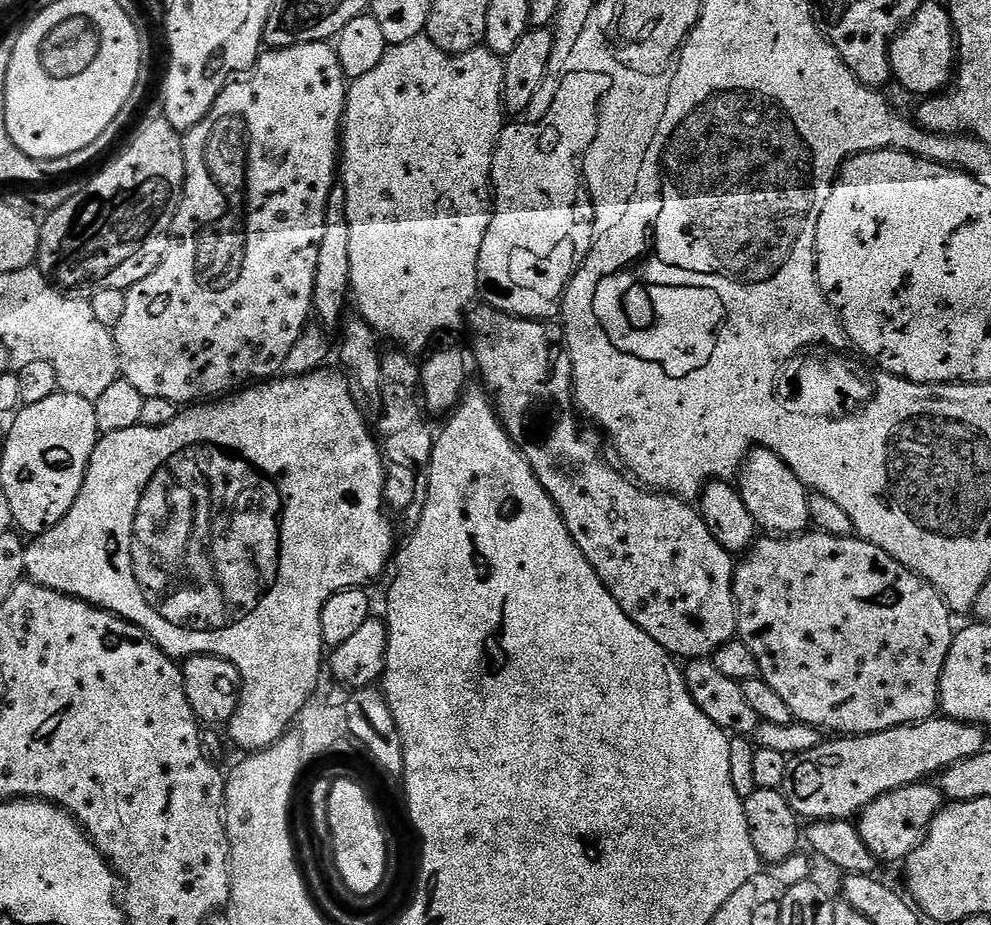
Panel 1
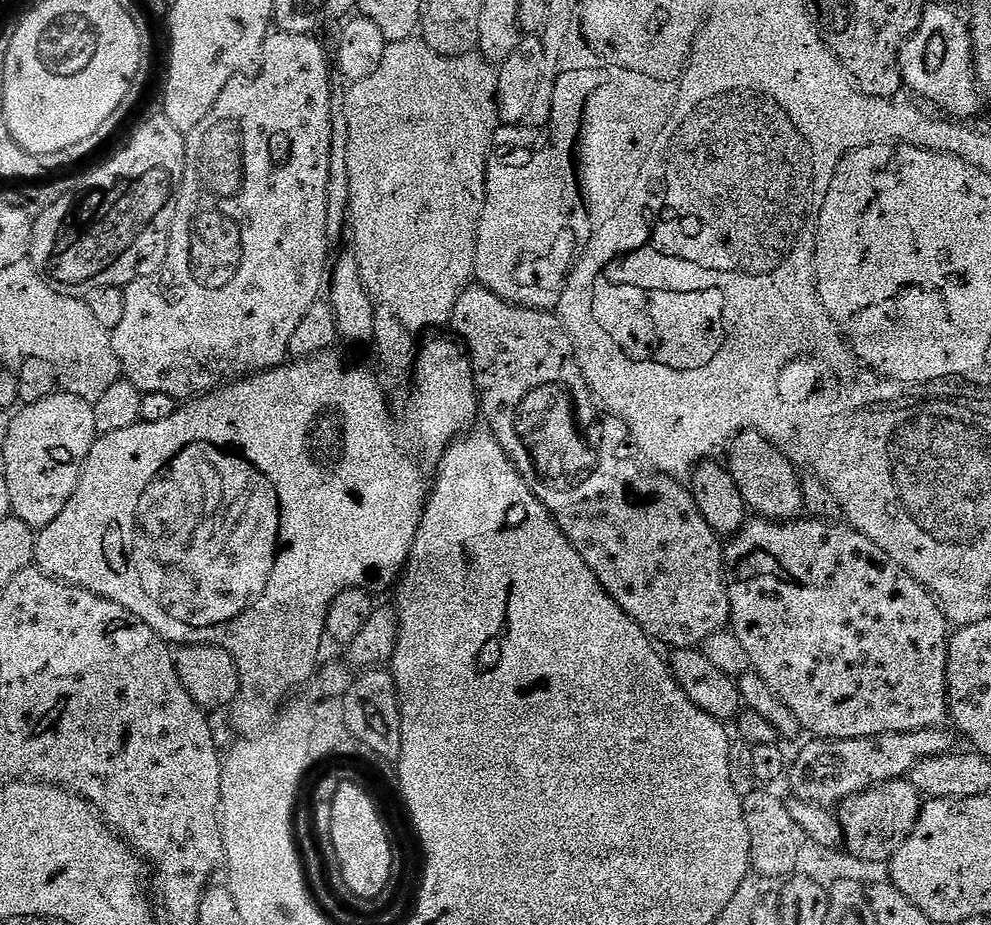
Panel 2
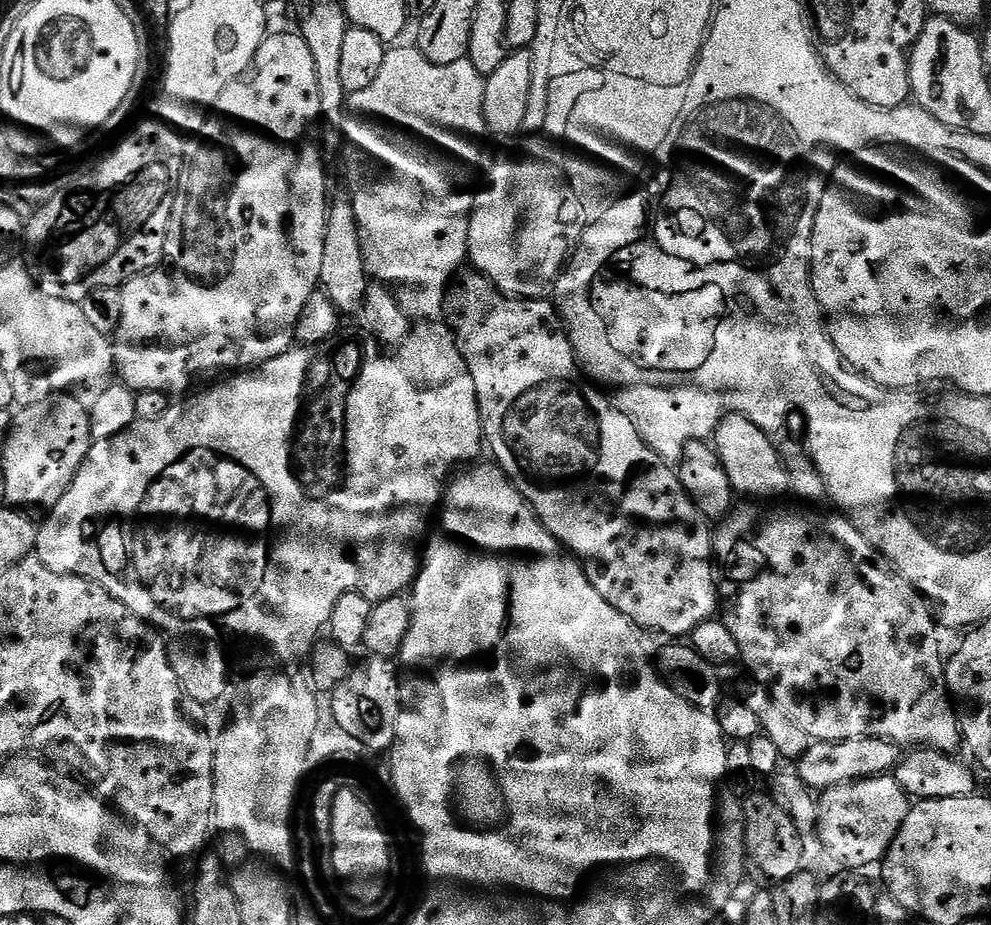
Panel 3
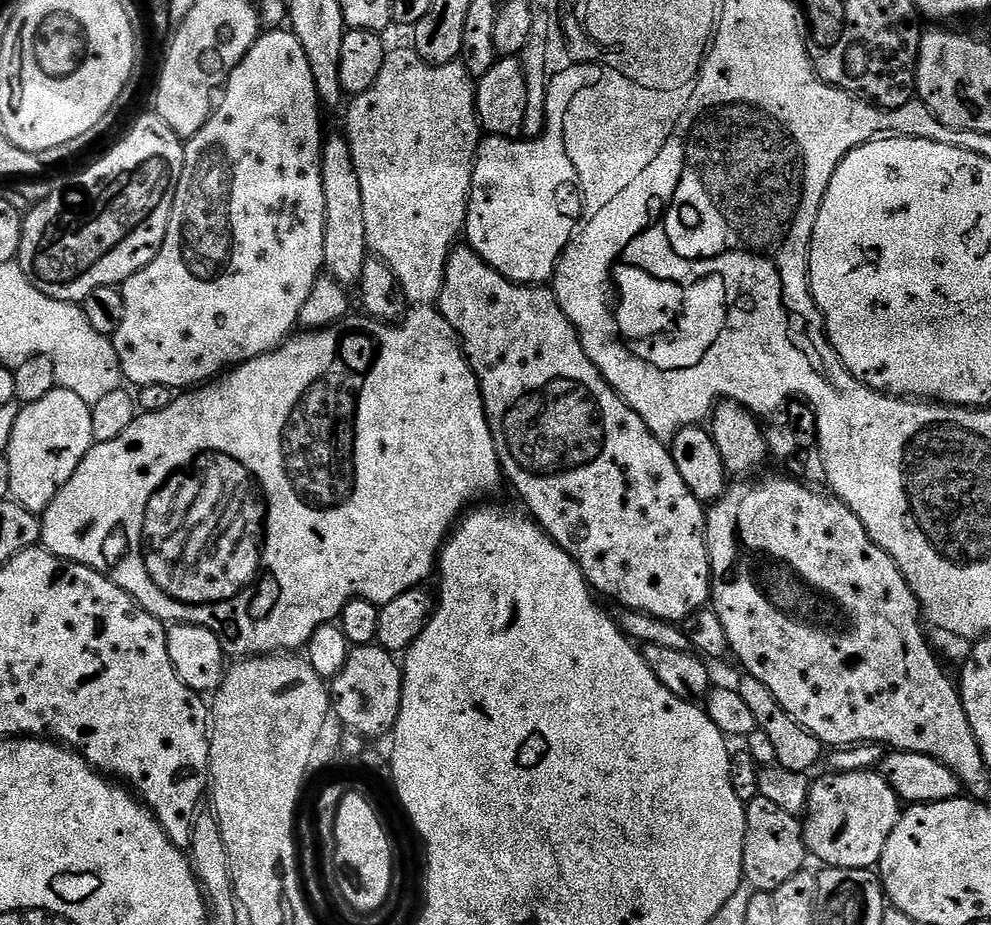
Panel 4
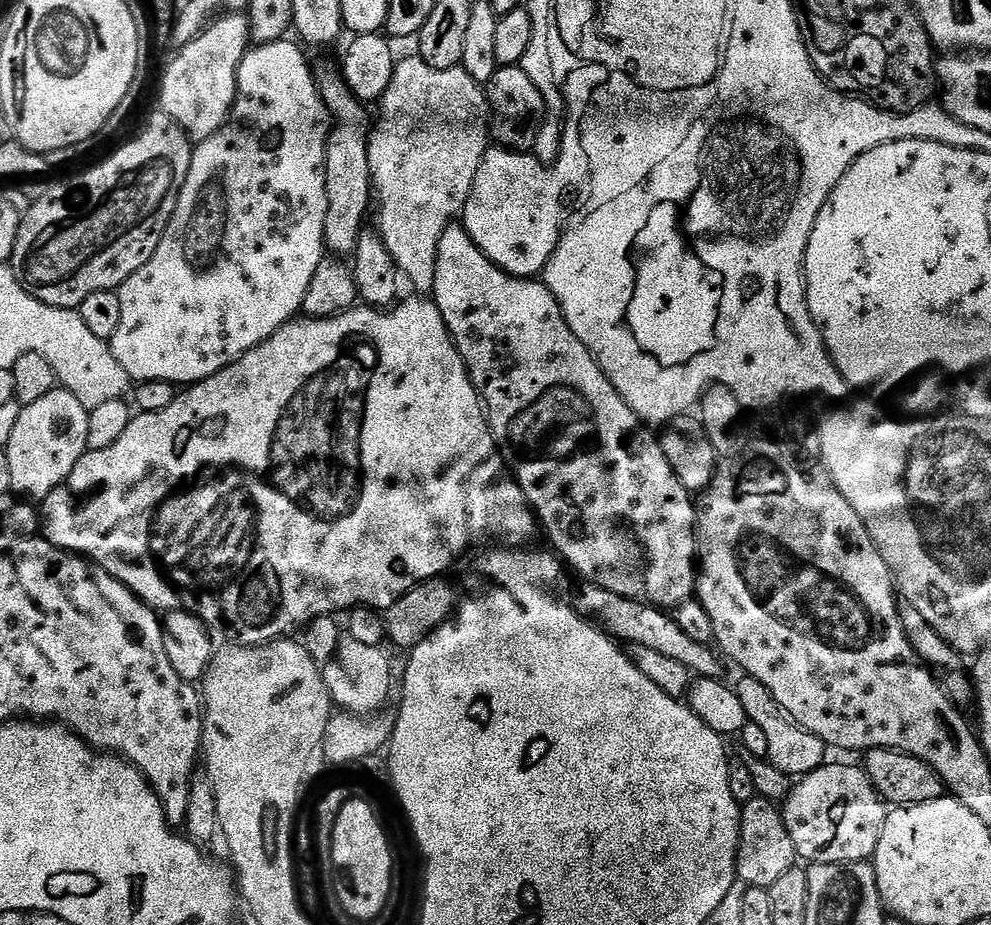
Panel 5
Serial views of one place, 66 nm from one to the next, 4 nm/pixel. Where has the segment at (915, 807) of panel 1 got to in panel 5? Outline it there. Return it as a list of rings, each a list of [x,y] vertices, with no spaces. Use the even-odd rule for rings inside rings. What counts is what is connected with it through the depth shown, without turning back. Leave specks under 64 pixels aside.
[[[828,762],[818,770],[814,770],[809,776],[799,777],[791,785],[791,792],[788,793],[787,799],[783,801],[782,811],[786,822],[786,830],[790,830],[790,842],[794,842],[794,850],[801,861],[808,864],[863,864],[875,857],[878,838],[882,838],[882,826],[886,822],[890,808],[886,801],[876,793],[876,787],[870,782],[868,775],[864,773],[863,767],[856,765],[855,768],[852,764],[831,764],[831,762]]]

